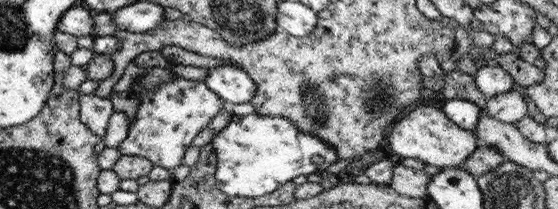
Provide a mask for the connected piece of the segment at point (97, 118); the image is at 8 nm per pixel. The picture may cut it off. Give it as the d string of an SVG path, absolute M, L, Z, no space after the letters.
M79 94L79 119L84 126L87 126L94 134L99 136L99 140L105 133L105 128L112 111L112 103L106 97L98 97L93 94Z

